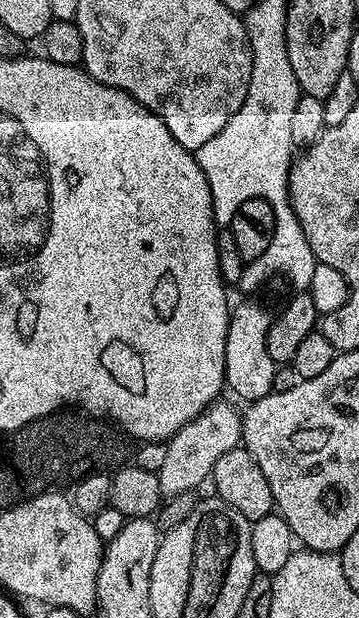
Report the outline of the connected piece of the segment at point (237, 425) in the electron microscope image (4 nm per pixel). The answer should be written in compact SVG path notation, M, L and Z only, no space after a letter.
M223 402L212 403L192 423L187 423L177 434L166 440L165 462L157 473L161 493L165 497L184 493L185 490L202 488L202 483L206 484L210 480L217 457L229 453L229 449L240 446L242 414L238 410L235 412L229 404Z

